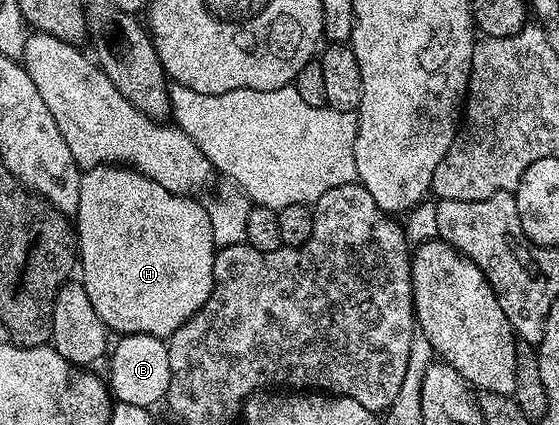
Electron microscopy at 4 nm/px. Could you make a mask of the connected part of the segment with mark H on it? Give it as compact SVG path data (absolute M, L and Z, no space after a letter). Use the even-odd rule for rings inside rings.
M100 163L98 167L86 168L80 174L79 200L73 216L73 230L77 236L77 267L80 272L83 270L81 282L85 293L89 295L89 302L93 305L97 317L101 317L101 321L107 327L108 332L119 337L133 333L149 333L153 337L166 340L208 300L213 285L212 261L215 260L217 244L211 228L210 210L206 206L202 207L198 203L199 201L195 197L169 193L169 189L165 189L165 185L157 185L157 181L145 177L139 171L134 171L132 167Z

